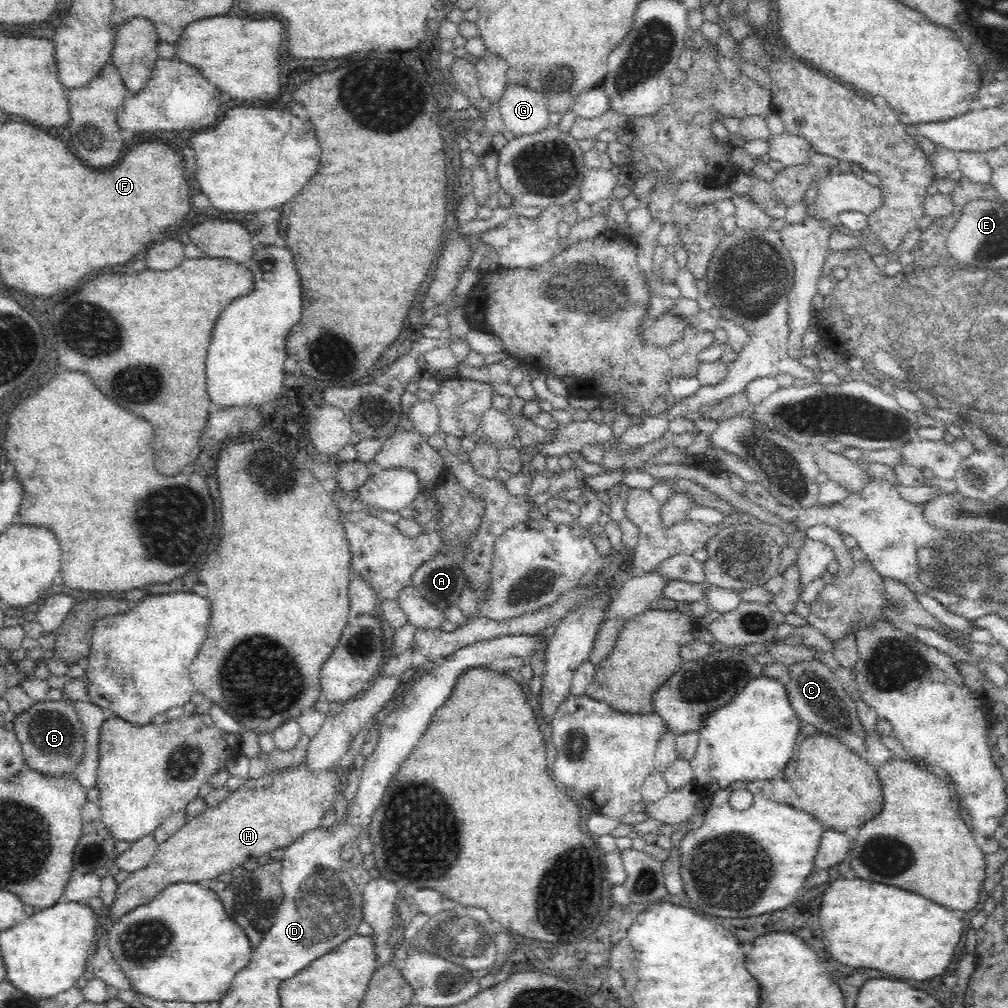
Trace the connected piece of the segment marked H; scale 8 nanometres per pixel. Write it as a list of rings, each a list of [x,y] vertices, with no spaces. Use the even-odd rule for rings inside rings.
[[[304,763],[276,772],[265,772],[257,779],[247,779],[237,790],[231,792],[224,800],[207,806],[195,818],[188,818],[180,830],[172,834],[164,843],[158,846],[157,852],[148,866],[131,872],[128,878],[119,884],[116,899],[110,905],[107,915],[101,919],[106,924],[117,921],[133,908],[150,903],[164,888],[180,882],[207,883],[218,879],[223,872],[244,866],[251,858],[258,860],[272,850],[288,847],[300,839],[306,832],[321,827],[323,814],[334,804],[336,792],[342,790],[344,777],[348,769],[337,776],[334,768],[325,773],[312,774]]]

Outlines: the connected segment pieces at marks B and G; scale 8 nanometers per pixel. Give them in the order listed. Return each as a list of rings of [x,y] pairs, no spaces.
[[[62,700],[35,702],[24,710],[16,713],[10,728],[22,747],[24,764],[27,768],[48,776],[72,774],[84,754],[84,733],[77,710],[72,704]]]
[[[509,83],[498,103],[503,123],[514,137],[551,127],[549,104],[541,92]]]

